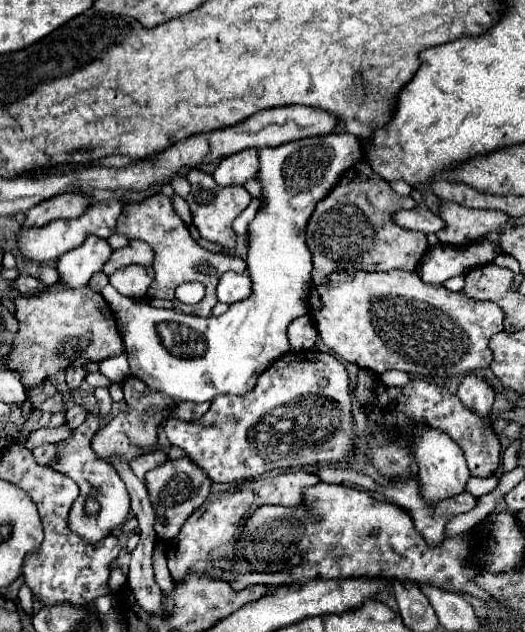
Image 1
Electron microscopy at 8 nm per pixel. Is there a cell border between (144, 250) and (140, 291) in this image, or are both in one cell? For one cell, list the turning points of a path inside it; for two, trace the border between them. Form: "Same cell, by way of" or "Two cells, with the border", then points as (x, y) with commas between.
Two cells, with the border (108, 276), (111, 276), (113, 273), (115, 273), (115, 271), (118, 271), (119, 269), (126, 267), (127, 265), (137, 264), (144, 266), (152, 266)

